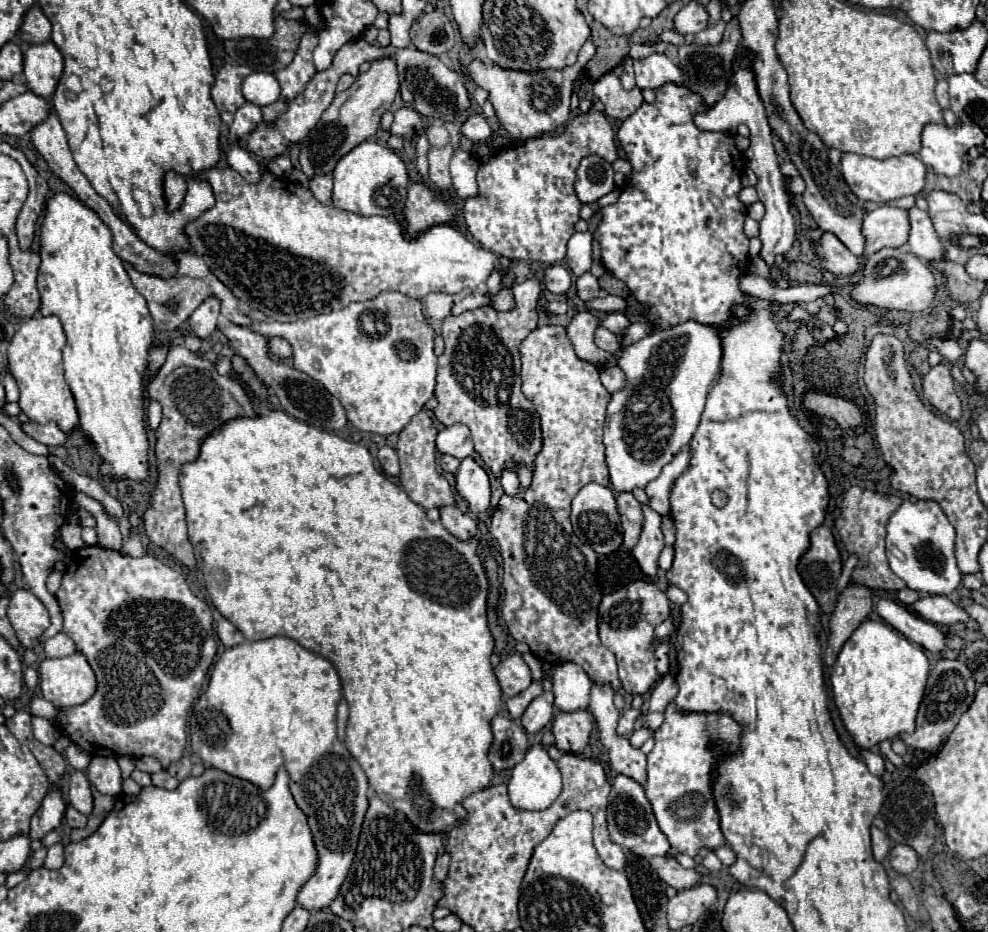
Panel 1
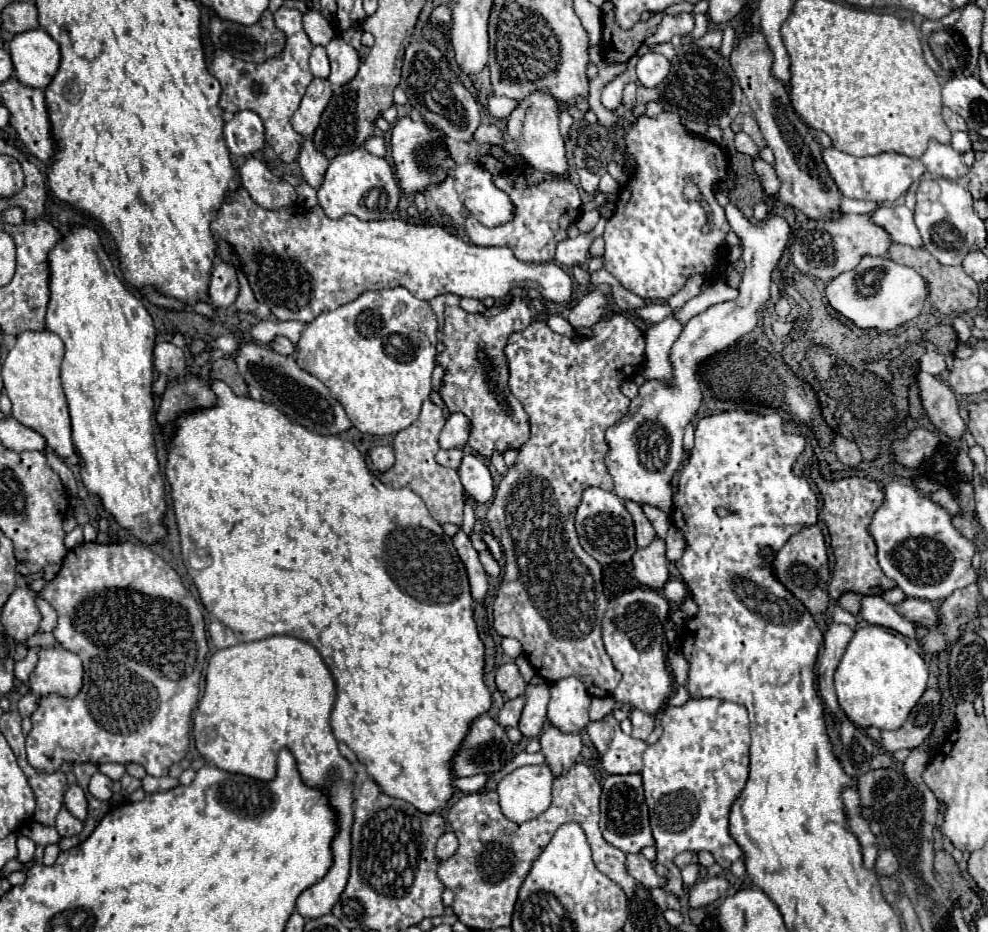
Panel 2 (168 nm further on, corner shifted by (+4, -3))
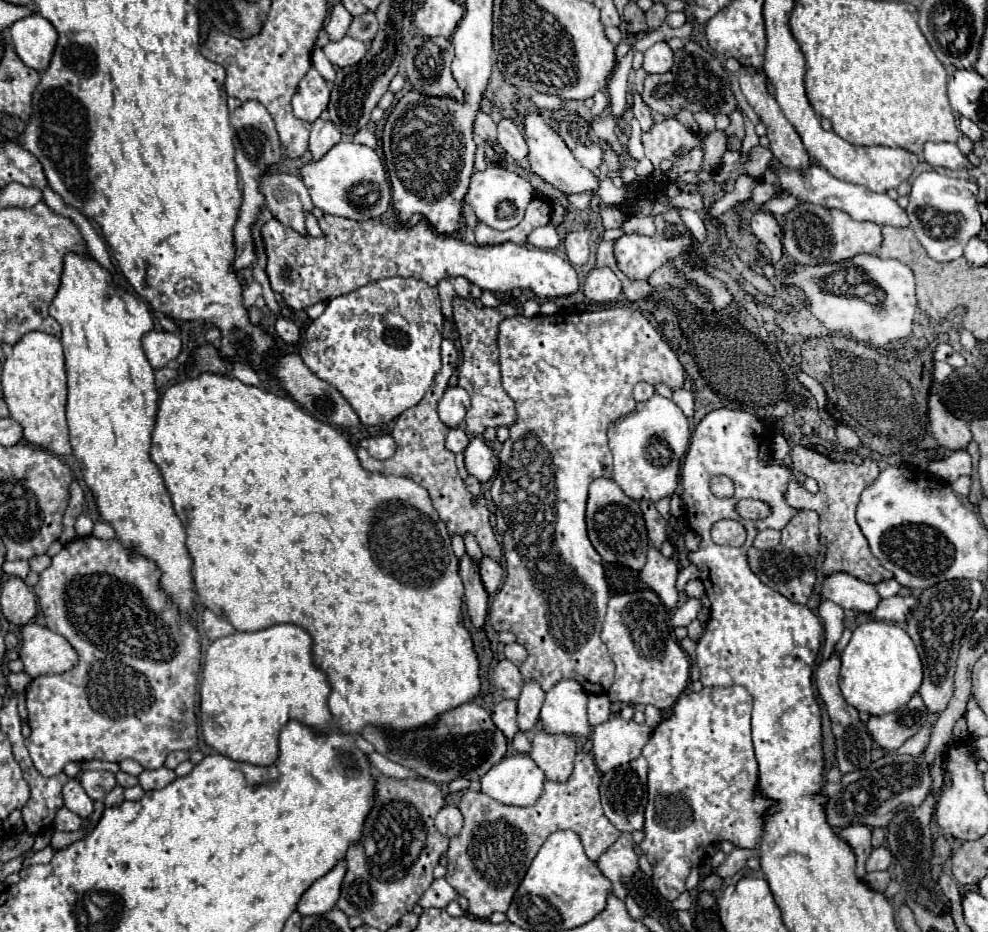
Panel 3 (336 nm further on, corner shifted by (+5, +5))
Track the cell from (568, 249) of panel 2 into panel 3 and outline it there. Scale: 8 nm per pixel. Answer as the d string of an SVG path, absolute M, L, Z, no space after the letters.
M554 225L538 227L538 229L534 229L534 231L526 237L526 243L534 245L534 247L540 247L540 249L556 249L560 241L562 241L562 239L558 237Z

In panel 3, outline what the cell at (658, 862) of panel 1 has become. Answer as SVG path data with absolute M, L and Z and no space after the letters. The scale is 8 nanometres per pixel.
M620 833L614 845L610 845L596 861L596 867L602 871L606 879L614 885L612 891L616 897L625 900L625 894L621 894L621 881L624 877L630 877L638 871L638 855L634 851L634 841L630 833Z

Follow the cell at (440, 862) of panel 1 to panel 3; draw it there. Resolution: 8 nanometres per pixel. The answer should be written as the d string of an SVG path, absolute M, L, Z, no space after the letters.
M446 803L438 813L436 813L436 829L448 837L454 837L462 829L462 813L458 805Z

